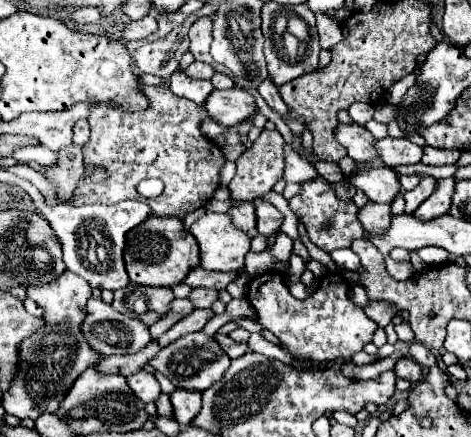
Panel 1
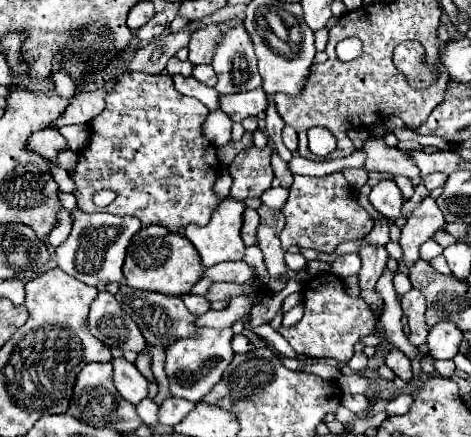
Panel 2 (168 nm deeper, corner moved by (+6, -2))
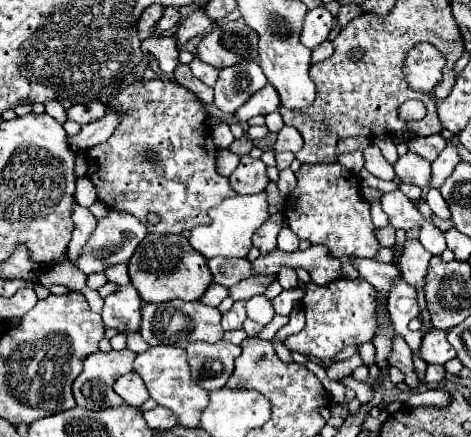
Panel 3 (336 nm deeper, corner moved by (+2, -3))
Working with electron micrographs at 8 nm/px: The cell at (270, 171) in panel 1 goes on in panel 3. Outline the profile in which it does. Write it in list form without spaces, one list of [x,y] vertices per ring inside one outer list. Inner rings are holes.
[[[250,155],[240,157],[240,165],[234,169],[234,173],[228,177],[230,185],[236,193],[240,195],[252,195],[260,193],[268,185],[268,175],[266,175],[266,165],[262,159],[254,159]]]

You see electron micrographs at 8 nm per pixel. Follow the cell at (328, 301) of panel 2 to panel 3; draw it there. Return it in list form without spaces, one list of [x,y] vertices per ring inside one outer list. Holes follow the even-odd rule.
[[[362,277],[336,279],[328,285],[310,283],[302,299],[306,311],[306,327],[292,337],[284,339],[290,351],[310,355],[314,359],[332,359],[348,345],[362,345],[372,341],[376,331],[376,291]]]

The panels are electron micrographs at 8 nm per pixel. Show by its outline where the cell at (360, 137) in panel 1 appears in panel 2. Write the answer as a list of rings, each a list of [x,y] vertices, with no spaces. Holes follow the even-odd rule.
[[[368,138],[362,144],[362,150],[366,154],[364,168],[368,172],[388,172],[388,174],[402,174],[410,180],[416,180],[420,176],[420,170],[412,160],[408,160],[408,152],[402,152],[398,148],[386,146],[384,138]]]

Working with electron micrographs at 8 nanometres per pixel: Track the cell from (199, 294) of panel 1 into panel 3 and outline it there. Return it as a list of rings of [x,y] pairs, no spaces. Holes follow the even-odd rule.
[[[254,275],[254,277],[242,279],[238,285],[230,287],[230,297],[234,301],[242,301],[242,299],[248,299],[254,295],[262,295],[274,279],[276,279],[276,275]]]

